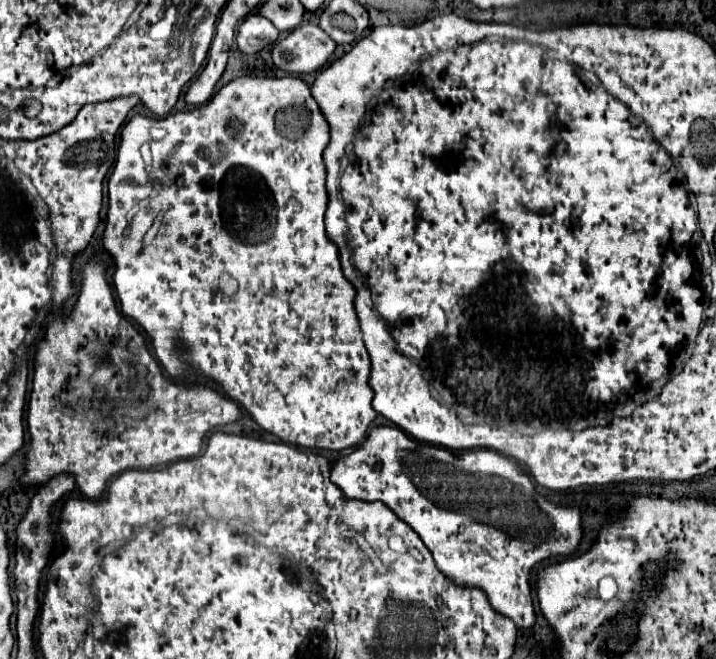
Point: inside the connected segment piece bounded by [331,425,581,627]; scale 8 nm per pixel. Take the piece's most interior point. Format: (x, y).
(479, 514)

